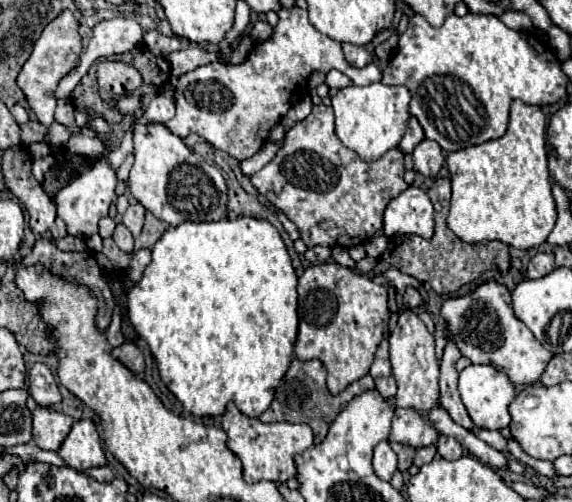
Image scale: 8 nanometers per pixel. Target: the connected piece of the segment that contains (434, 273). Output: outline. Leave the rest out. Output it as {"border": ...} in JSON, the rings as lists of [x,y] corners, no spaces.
{"border":[[[435,179],[435,185],[427,191],[431,203],[435,205],[435,235],[427,241],[419,235],[397,235],[389,239],[387,251],[377,259],[373,269],[375,275],[385,273],[387,269],[399,269],[405,275],[415,277],[421,283],[429,283],[439,295],[453,293],[463,285],[477,281],[483,271],[499,271],[507,275],[511,257],[509,245],[501,241],[483,241],[483,243],[463,243],[449,227],[447,227],[447,213],[449,213],[449,199],[451,199],[451,183],[449,179]]]}

